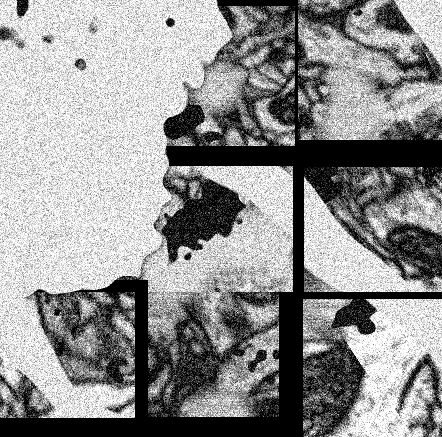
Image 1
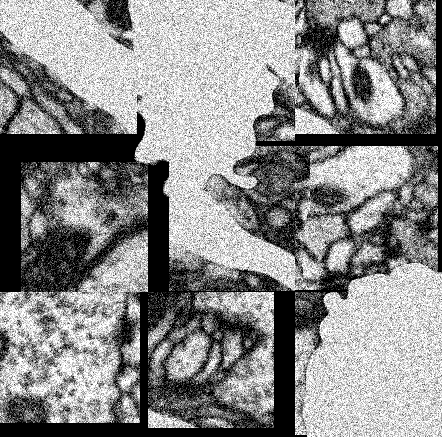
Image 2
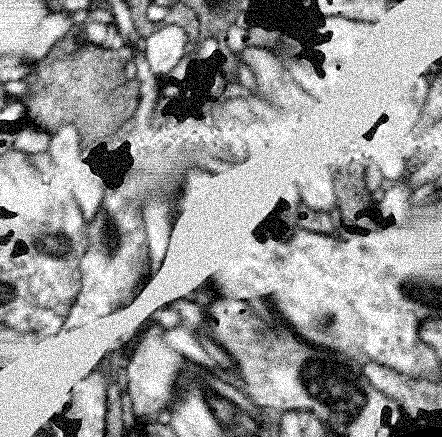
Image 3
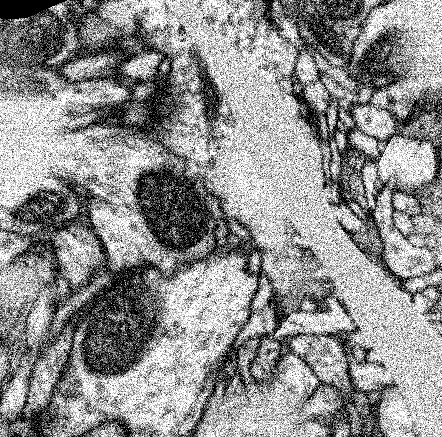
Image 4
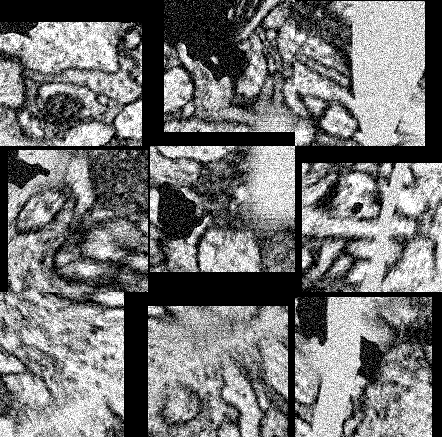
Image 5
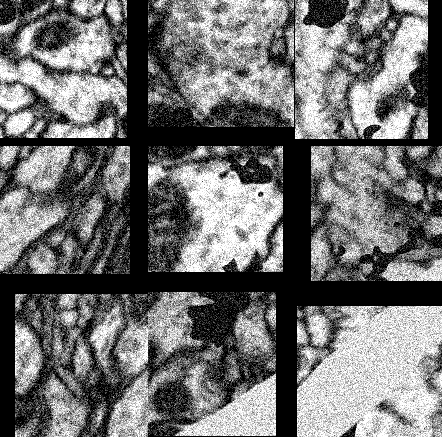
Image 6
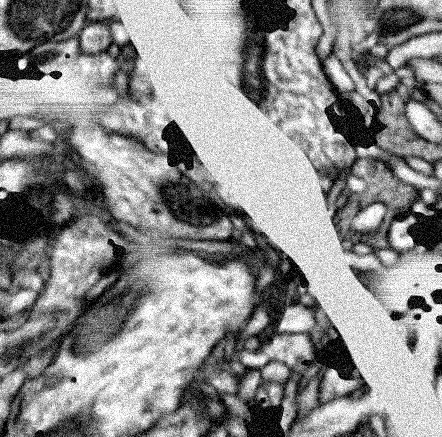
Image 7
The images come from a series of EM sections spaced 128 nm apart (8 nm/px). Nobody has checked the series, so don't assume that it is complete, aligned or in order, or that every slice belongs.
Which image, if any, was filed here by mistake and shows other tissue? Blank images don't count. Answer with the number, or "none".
5

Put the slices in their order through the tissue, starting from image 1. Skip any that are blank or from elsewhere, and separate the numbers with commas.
1, 6, 4, 7, 3, 2

